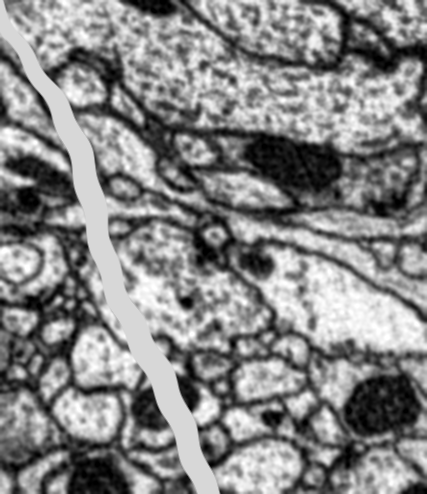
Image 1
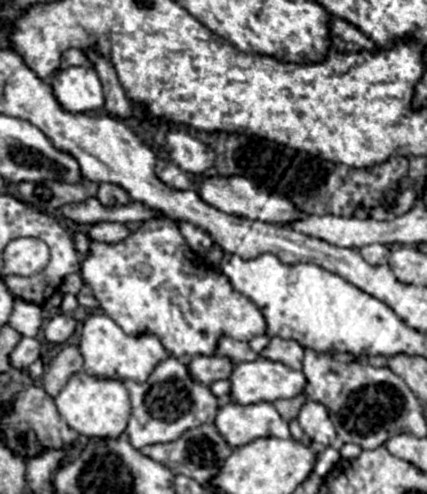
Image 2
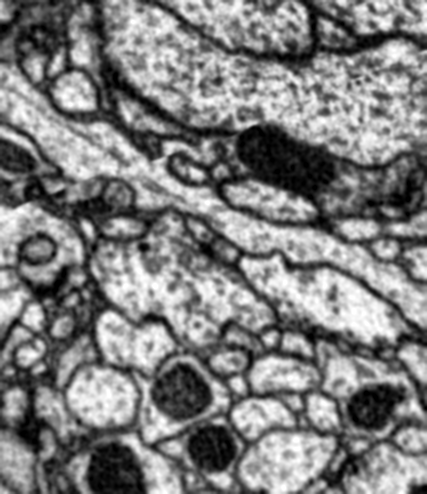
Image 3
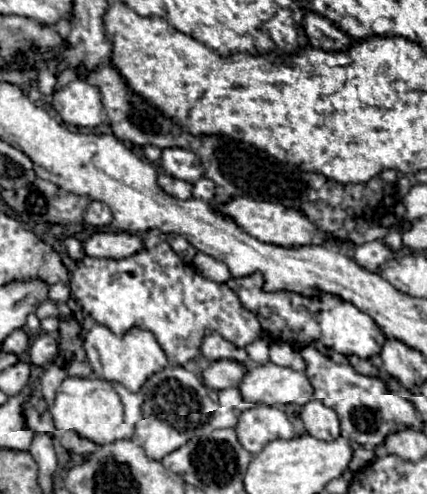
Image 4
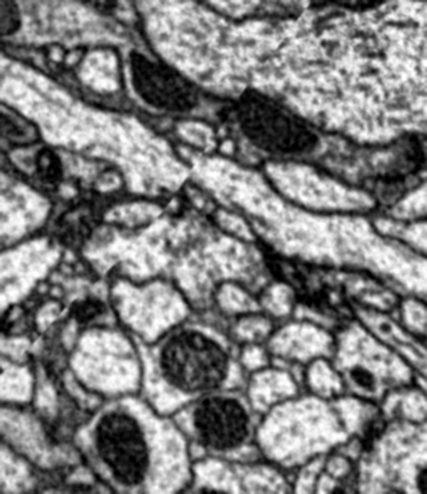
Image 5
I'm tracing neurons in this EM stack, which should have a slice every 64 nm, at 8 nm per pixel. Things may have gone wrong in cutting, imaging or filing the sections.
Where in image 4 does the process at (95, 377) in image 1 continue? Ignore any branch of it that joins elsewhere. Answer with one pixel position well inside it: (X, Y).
(131, 359)

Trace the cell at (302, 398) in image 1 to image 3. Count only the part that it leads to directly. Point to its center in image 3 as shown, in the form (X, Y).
(294, 402)

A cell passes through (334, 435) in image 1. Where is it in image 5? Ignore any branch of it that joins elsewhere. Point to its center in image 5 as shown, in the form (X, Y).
(321, 379)

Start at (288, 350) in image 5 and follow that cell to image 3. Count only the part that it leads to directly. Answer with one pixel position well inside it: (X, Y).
(274, 372)

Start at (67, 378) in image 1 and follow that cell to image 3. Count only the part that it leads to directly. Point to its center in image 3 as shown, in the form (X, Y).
(82, 349)

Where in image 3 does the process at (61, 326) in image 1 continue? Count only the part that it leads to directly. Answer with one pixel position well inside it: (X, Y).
(63, 326)

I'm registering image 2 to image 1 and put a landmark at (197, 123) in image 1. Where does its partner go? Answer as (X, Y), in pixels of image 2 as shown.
(191, 126)

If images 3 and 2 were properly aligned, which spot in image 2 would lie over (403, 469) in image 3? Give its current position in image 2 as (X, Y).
(394, 473)

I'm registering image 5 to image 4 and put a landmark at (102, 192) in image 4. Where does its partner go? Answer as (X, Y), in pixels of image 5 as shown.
(115, 160)

